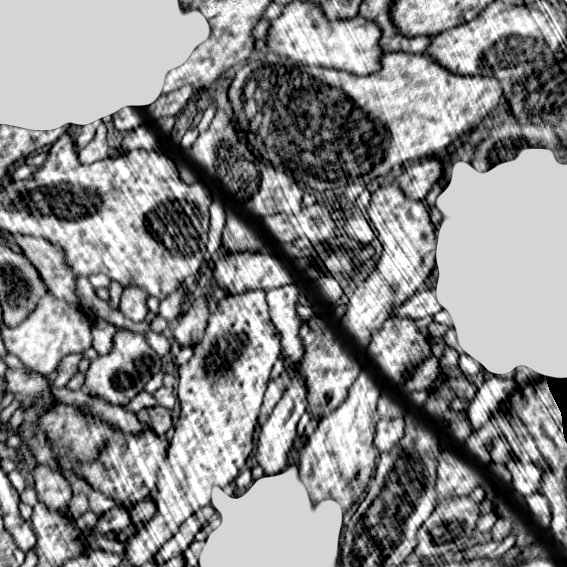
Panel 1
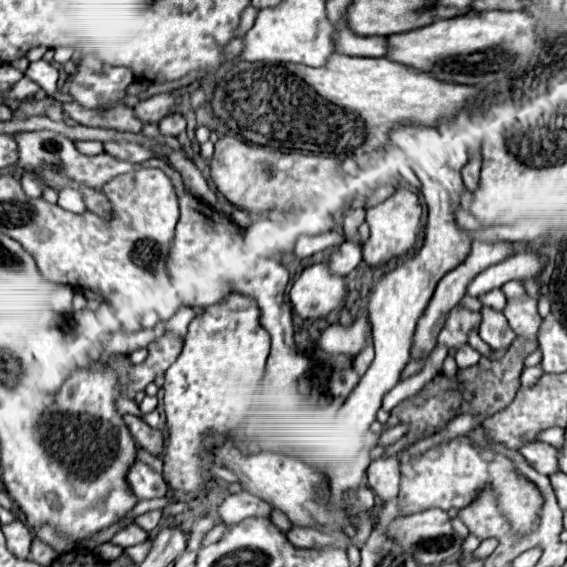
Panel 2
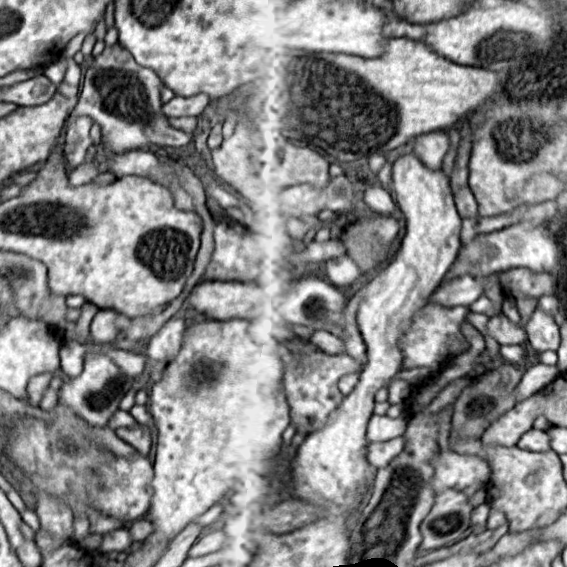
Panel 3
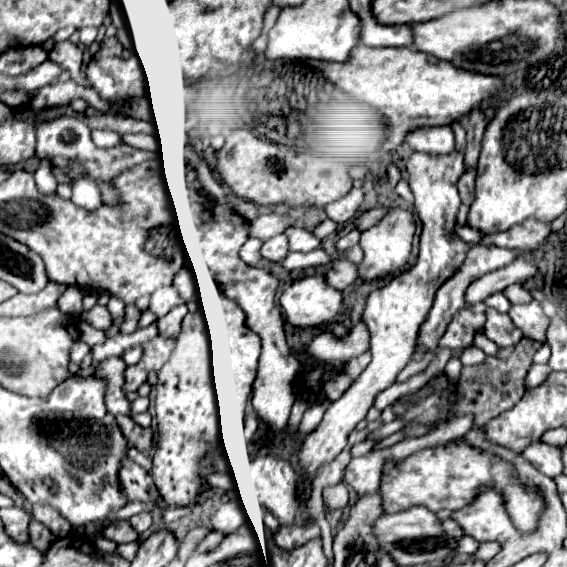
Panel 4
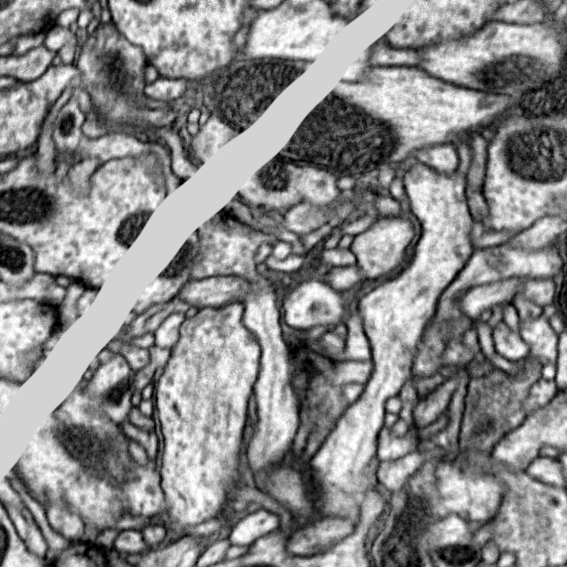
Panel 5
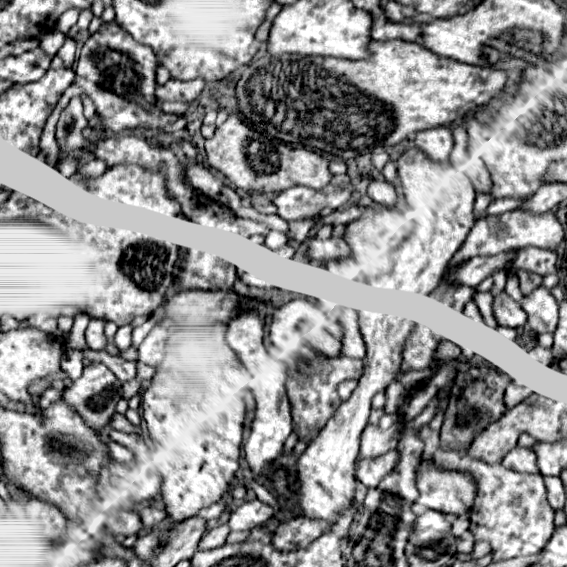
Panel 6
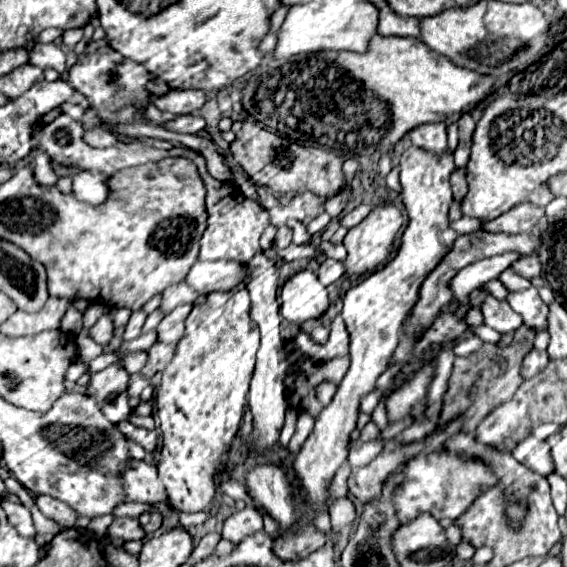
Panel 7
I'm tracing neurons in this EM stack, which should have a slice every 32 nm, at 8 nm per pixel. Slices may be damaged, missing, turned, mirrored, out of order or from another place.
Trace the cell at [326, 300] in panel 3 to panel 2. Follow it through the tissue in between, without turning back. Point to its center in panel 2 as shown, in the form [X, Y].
[314, 294]

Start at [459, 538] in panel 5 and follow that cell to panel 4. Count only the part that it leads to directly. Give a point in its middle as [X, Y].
[408, 535]

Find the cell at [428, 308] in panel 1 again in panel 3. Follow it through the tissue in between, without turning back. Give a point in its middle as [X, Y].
[463, 291]

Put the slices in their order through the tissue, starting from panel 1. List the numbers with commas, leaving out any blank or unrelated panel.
1, 3, 6, 5, 7, 4, 2

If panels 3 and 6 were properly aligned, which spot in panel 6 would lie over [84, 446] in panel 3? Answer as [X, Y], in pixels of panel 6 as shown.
[78, 445]

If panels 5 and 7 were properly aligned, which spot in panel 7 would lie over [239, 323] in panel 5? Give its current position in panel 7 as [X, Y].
[244, 313]

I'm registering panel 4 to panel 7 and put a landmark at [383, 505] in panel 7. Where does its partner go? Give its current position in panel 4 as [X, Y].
[377, 493]

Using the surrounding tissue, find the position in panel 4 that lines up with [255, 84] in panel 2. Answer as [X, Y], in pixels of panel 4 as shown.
[274, 82]

